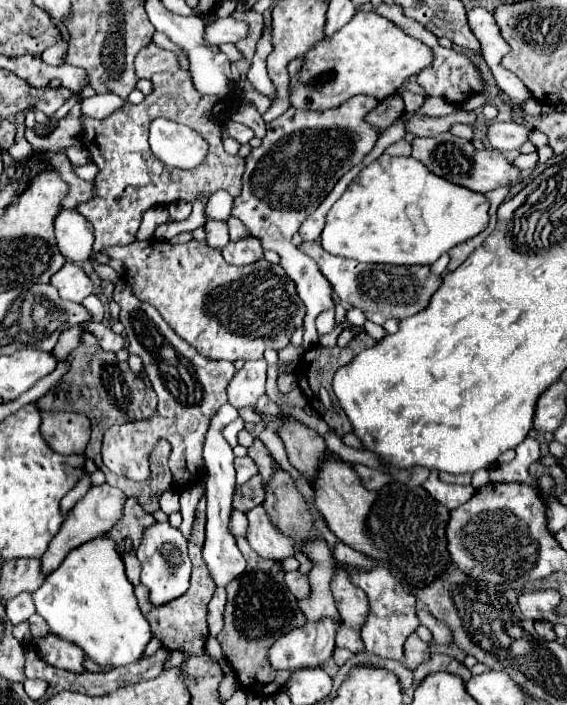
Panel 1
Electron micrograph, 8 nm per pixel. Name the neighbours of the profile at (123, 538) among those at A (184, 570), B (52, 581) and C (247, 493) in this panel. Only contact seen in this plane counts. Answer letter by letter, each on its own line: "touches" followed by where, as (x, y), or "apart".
A: touches (136, 550)
B: touches (121, 558)
C: apart

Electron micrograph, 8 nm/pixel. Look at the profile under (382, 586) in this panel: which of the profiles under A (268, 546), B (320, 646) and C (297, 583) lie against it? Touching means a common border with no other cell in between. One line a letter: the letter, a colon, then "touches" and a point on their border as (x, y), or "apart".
A: apart
B: apart
C: apart

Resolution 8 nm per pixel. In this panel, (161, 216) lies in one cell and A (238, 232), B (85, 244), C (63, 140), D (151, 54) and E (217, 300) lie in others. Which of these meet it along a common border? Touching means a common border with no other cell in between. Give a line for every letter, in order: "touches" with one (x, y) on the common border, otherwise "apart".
A: apart
B: apart
C: apart
D: touches (142, 216)
E: touches (145, 239)

